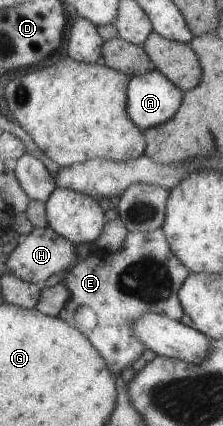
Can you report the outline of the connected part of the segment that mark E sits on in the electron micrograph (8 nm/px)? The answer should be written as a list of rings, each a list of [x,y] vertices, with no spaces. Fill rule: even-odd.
[[[163,228],[148,233],[128,232],[121,250],[111,252],[104,260],[91,253],[87,259],[76,261],[75,264],[63,282],[69,293],[68,301],[57,317],[78,329],[90,340],[106,360],[114,377],[121,375],[121,371],[131,365],[132,361],[146,349],[134,335],[133,325],[136,320],[147,313],[164,314],[170,319],[180,320],[185,313],[179,300],[179,291],[191,273],[174,255]]]

